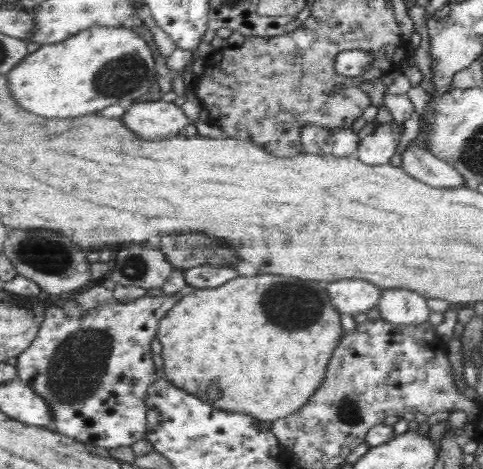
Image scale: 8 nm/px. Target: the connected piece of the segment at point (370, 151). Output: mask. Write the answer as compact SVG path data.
M395 120L393 123L376 123L375 131L359 141L357 159L372 166L388 163L400 142L401 128L404 124L398 127Z

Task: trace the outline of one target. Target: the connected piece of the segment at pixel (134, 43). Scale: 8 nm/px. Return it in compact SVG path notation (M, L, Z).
M90 26L69 36L66 40L49 45L40 45L39 49L23 58L7 74L7 85L11 95L38 116L48 118L68 118L99 112L120 100L136 102L150 90L156 80L155 60L148 43L134 30L123 26Z

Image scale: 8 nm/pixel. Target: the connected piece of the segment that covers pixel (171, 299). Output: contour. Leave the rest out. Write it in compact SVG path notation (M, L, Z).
M190 287L168 296L164 293L161 296L152 297L149 295L142 296L132 302L121 303L116 299L112 298L99 304L96 308L91 308L82 316L68 317L62 309L58 306L48 306L46 307L46 312L44 313L44 321L39 326L39 330L36 335L36 339L30 344L29 348L26 348L22 354L16 357L16 379L24 381L26 384L30 385L30 388L35 389L47 404L50 405L51 412L54 413L54 421L50 424L50 429L54 432L59 432L65 434L66 436L71 436L84 444L90 443L91 445L100 447L101 449L111 449L124 446L131 446L134 442L142 440L145 438L145 429L147 426L148 416L148 405L146 405L145 400L148 396L148 386L156 380L156 367L154 366L153 354L152 354L152 341L157 338L158 326L160 320L168 314L168 310L173 307L185 294L191 294L196 290L196 287Z

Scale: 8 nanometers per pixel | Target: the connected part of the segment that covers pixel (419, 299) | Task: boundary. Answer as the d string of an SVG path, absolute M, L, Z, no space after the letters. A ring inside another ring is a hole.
M386 289L381 293L377 309L381 319L390 324L424 324L431 311L426 299L410 289Z

